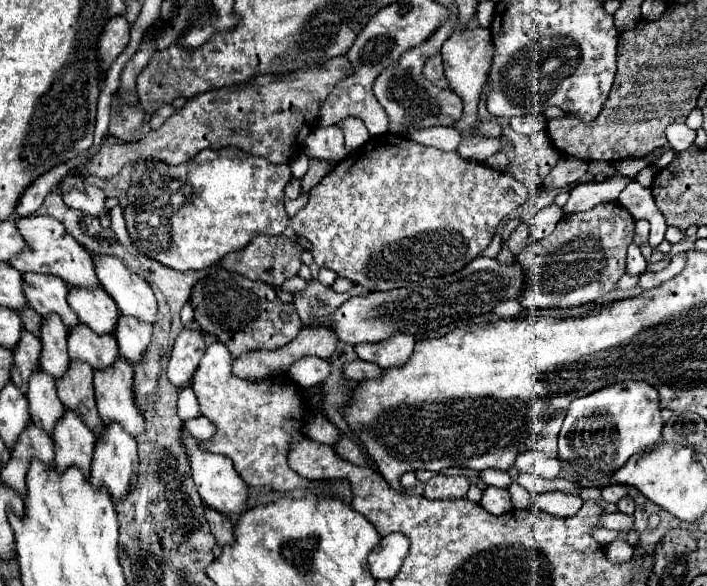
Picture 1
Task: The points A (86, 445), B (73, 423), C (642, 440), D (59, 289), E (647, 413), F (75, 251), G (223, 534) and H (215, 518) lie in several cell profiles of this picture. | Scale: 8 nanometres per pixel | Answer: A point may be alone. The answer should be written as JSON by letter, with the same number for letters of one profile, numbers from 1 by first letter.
{"A":1,"B":1,"C":2,"D":3,"E":2,"F":4,"G":5,"H":5}

